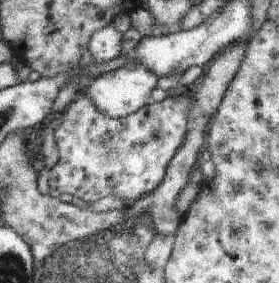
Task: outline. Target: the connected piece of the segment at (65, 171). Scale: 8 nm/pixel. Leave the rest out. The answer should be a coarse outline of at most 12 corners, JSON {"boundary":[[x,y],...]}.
{"boundary":[[185,92],[109,118],[84,94],[54,130],[49,195],[134,203],[183,146]]}

